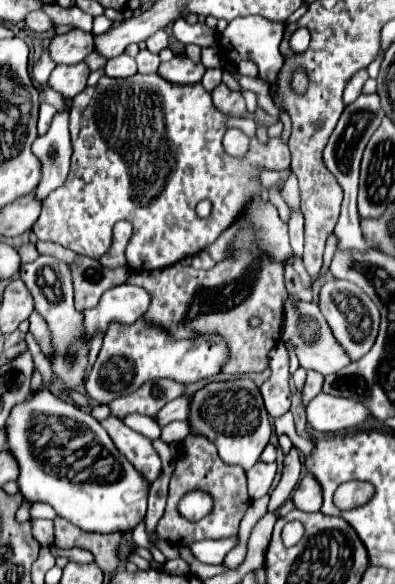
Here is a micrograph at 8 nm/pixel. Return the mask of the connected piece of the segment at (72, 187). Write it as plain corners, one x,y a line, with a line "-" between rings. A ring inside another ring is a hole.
137,74
137,76
129,76
129,80
113,80
109,76
101,76
95,90
93,90
93,96
89,100
89,104
83,108
83,114
81,114
81,124
69,124
69,130
71,130
71,142
73,142
73,158
71,158
71,172
67,176
67,182
57,188
53,194
47,196
47,200
43,202
43,208
41,208
41,216
39,220
35,222
33,226
33,232
37,234
39,240
51,240
51,242
57,242
65,248
71,248
73,252
81,254
81,256
89,256
89,258
95,258
99,260
111,246
111,230
113,230
113,224
119,222
119,220
129,220
133,224
133,236
131,236
131,242
129,242
129,248
127,248
127,260
129,260
129,266
131,270
157,270
157,268
167,268
167,266
173,266
177,264
179,260
187,258
187,256
195,256
199,254
207,244
211,244
213,240
217,240
217,236
221,232
225,232
233,222
239,220
241,214
245,214
247,210
247,204
253,196
261,196
261,178
259,174
263,170
277,170
277,172
283,172
289,168
291,164
291,156
289,156
289,146
285,140
281,140
281,136
269,136
269,142
261,144
257,140
257,136
251,138
251,144
249,144
249,150
243,158
233,158
229,156
223,146
221,146
221,140
223,140
223,134
227,130
225,122
229,120
229,116
225,116
223,112
217,112
217,108
213,106
211,102
211,94
203,88
201,82
197,84
169,84
169,80
161,80
161,76
155,74
-
201,200
211,200
213,202
213,210
207,218
199,218
195,214
195,206
201,202

